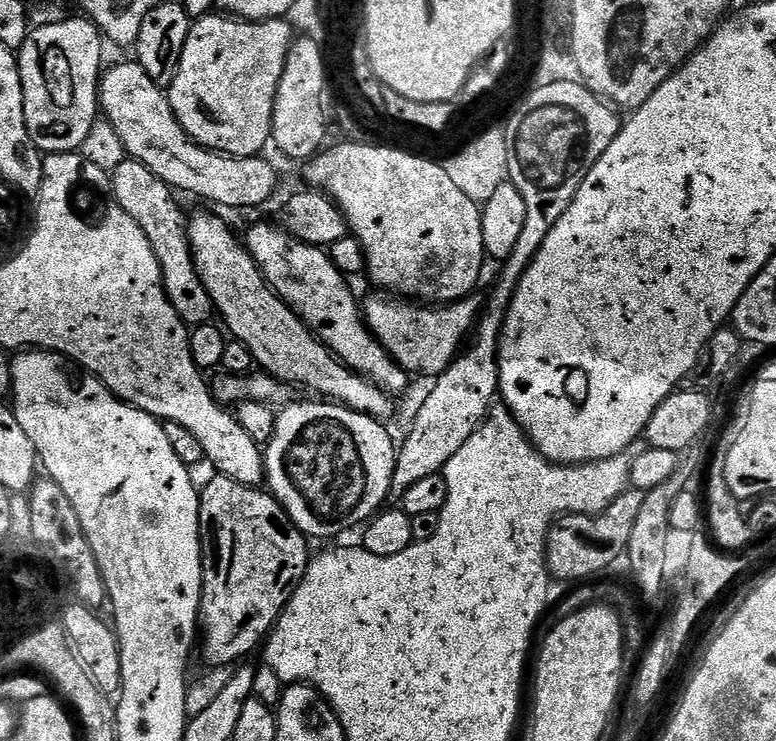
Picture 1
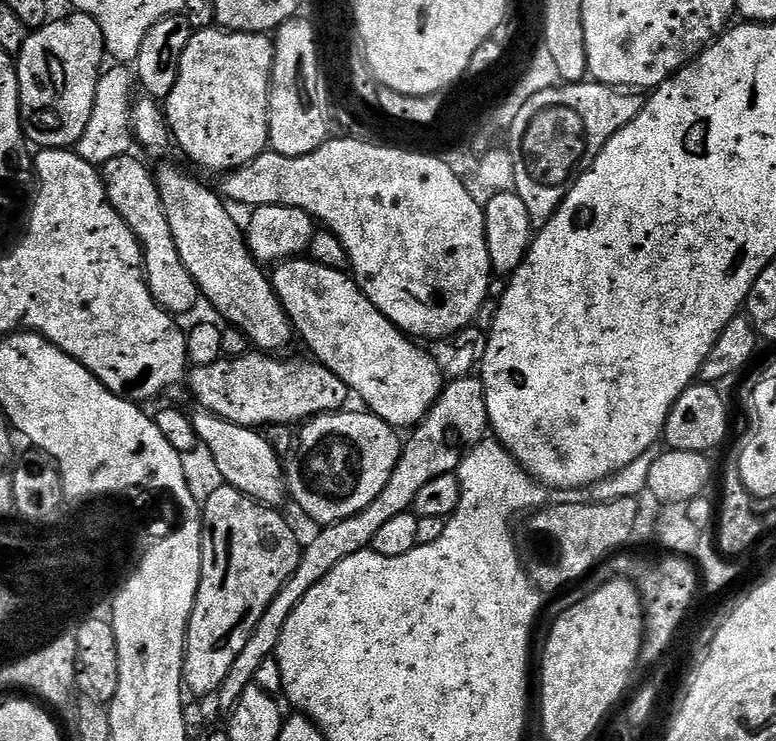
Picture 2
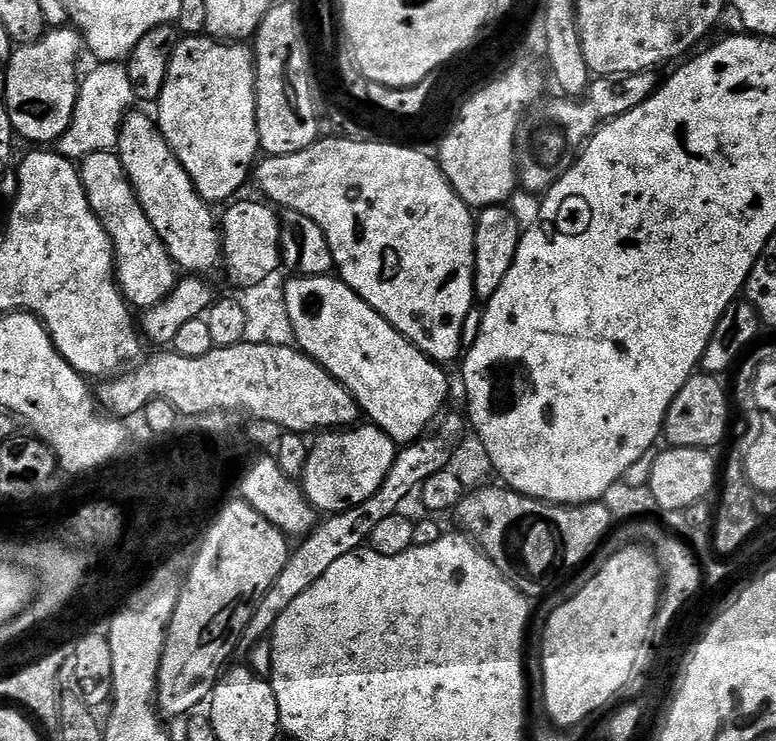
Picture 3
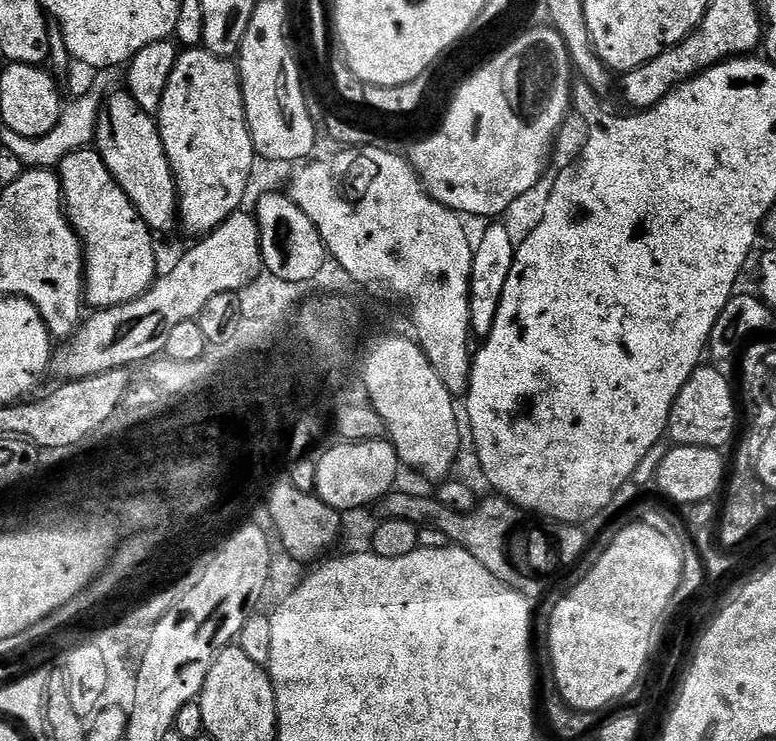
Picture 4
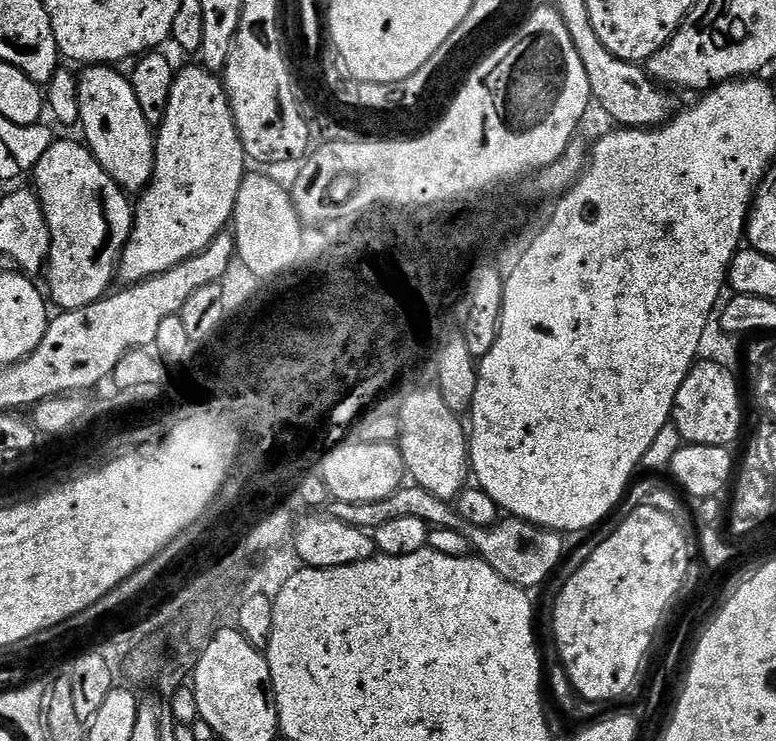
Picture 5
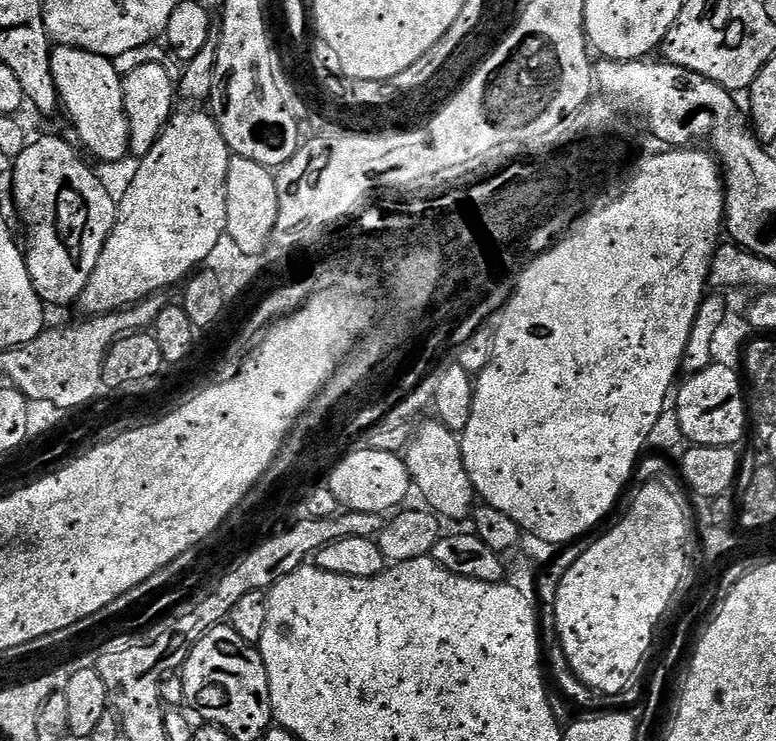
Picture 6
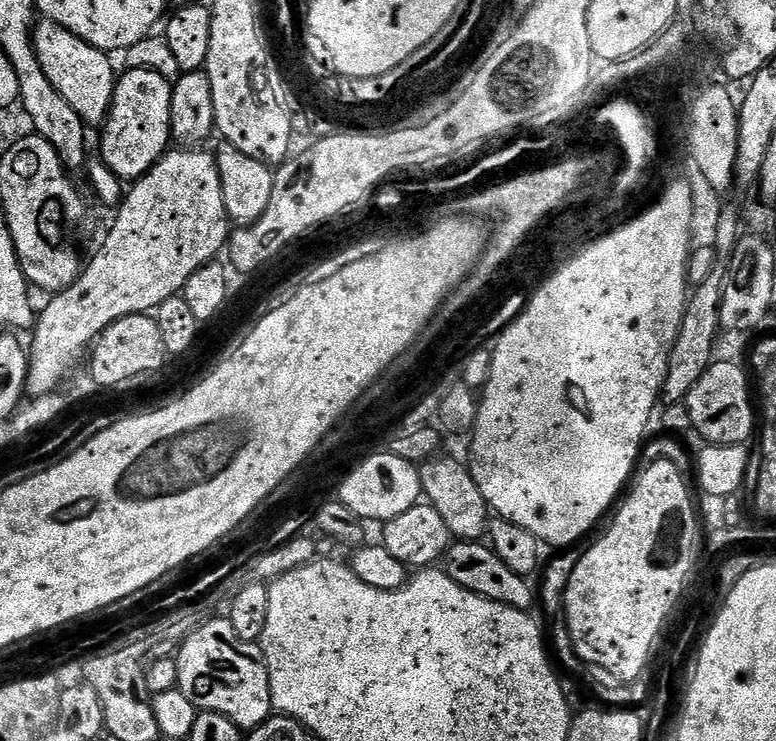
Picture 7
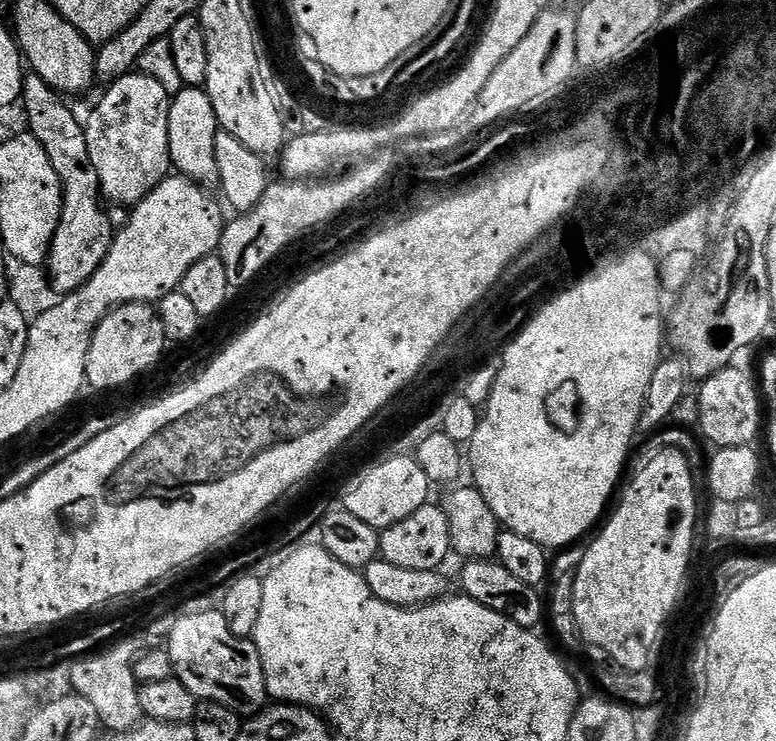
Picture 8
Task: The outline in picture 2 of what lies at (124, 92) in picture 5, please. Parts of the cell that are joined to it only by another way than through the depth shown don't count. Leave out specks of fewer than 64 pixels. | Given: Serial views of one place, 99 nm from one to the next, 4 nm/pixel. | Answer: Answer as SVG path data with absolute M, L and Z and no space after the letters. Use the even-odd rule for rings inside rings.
M176 168L155 169L154 175L178 258L190 270L201 297L209 300L228 319L227 323L240 329L259 351L279 353L279 348L294 340L292 321L284 313L265 269L253 259L241 225L239 228L228 213L229 205L206 185Z

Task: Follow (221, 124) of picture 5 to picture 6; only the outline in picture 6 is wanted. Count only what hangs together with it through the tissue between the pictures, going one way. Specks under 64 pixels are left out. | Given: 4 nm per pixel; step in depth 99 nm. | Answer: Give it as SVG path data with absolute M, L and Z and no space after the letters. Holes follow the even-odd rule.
M177 111L156 145L137 163L140 165L124 197L119 197L114 230L78 301L79 307L84 307L89 317L121 311L163 293L163 288L172 288L176 283L187 281L207 261L218 238L227 232L226 174L230 153L216 125L216 117L204 112Z

